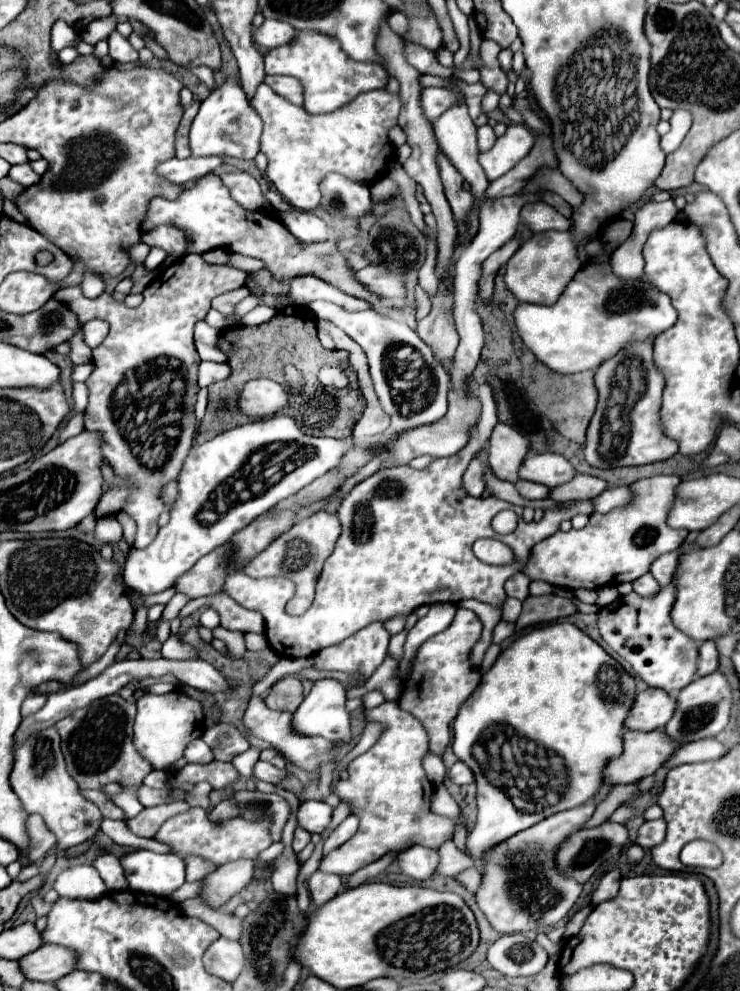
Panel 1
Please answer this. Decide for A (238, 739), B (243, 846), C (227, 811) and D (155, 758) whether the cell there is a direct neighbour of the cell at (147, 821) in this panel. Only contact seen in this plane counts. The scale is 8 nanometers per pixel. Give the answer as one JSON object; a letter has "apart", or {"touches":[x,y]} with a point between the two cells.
{"A":"apart","B":{"touches":[168,818]},"C":"apart","D":"apart"}

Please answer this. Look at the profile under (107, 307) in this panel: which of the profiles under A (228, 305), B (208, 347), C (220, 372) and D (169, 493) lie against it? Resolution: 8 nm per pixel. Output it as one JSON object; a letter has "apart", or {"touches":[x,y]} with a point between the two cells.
{"A":{"touches":[223,293]},"B":{"touches":[193,339]},"C":{"touches":[197,373]},"D":{"touches":[160,493]}}

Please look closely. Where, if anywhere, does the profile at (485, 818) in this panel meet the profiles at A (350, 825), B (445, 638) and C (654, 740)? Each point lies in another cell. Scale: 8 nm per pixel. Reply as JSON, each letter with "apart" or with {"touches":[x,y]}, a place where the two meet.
{"A":"apart","B":{"touches":[459,707]},"C":{"touches":[612,756]}}

